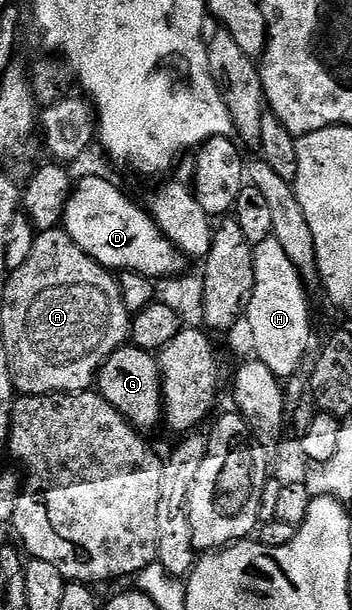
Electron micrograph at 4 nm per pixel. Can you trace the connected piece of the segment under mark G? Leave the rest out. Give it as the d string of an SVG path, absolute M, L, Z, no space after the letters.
M136 345L120 346L97 373L96 389L121 415L142 431L149 430L163 418L163 387L161 367L150 351Z

